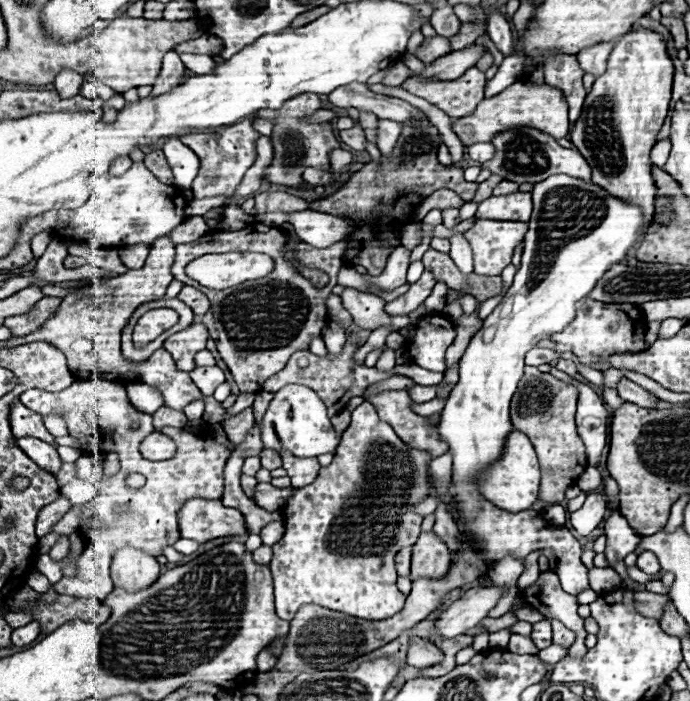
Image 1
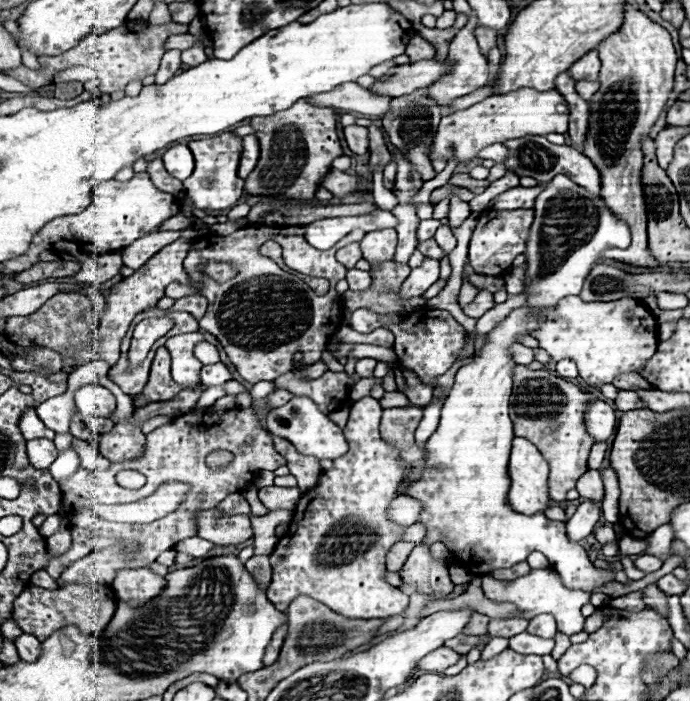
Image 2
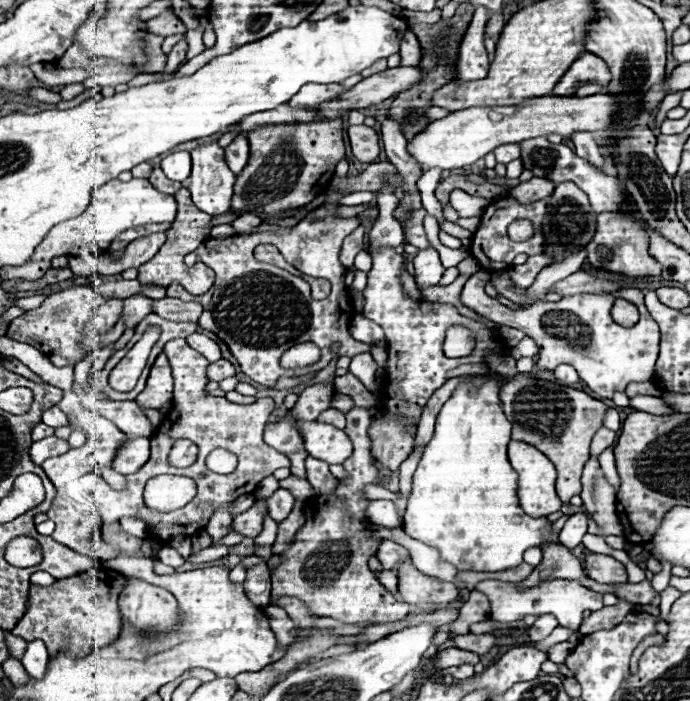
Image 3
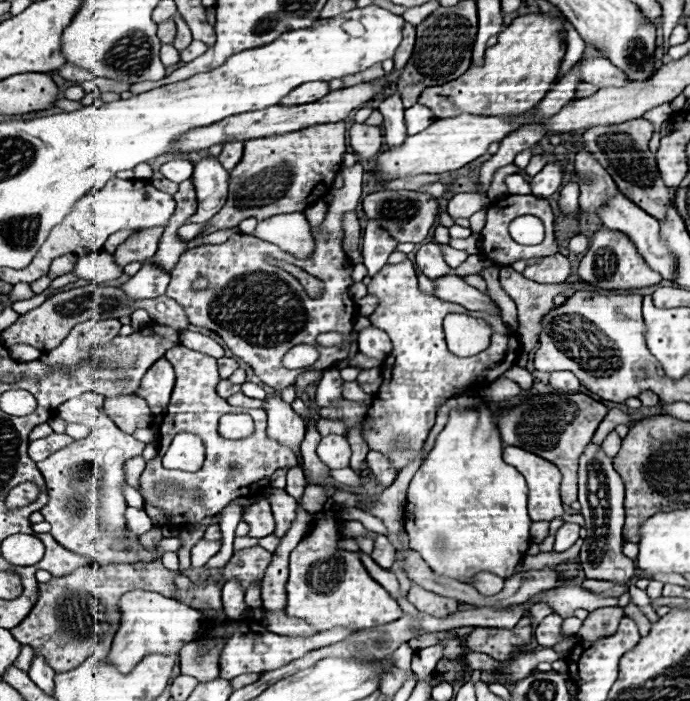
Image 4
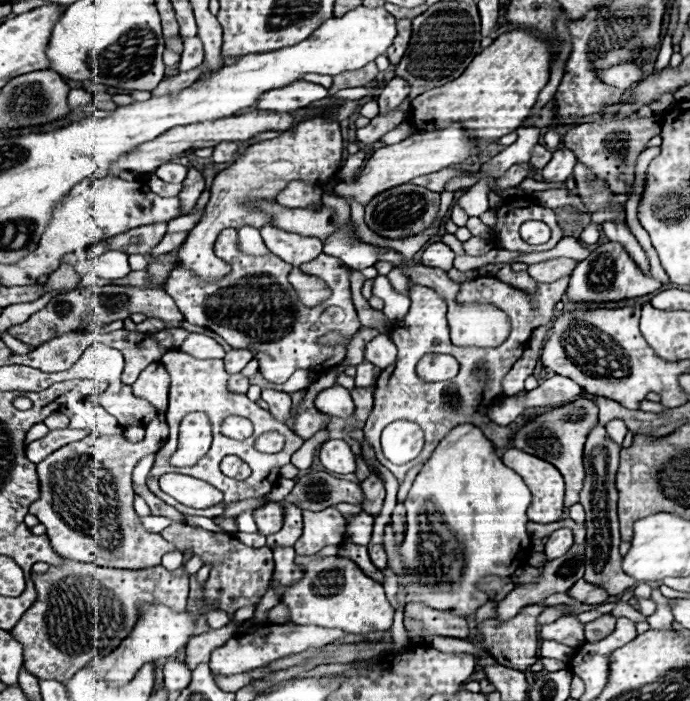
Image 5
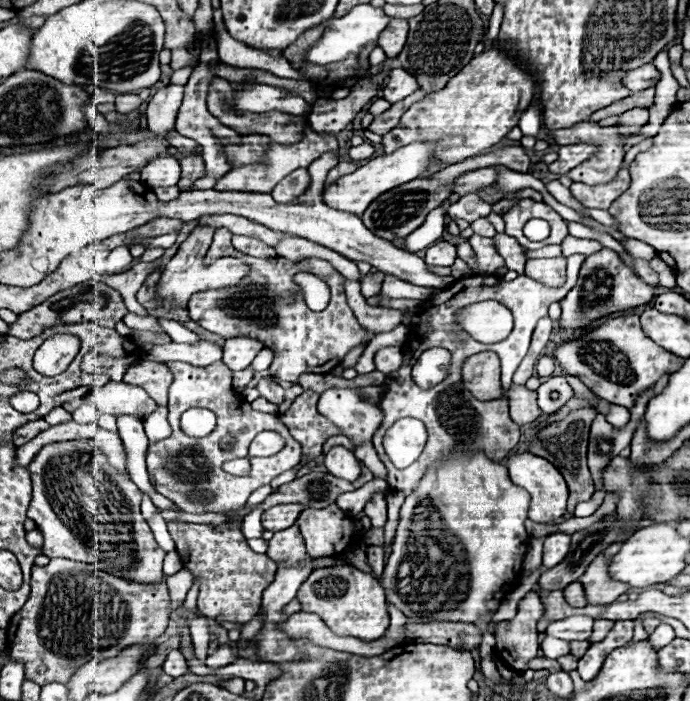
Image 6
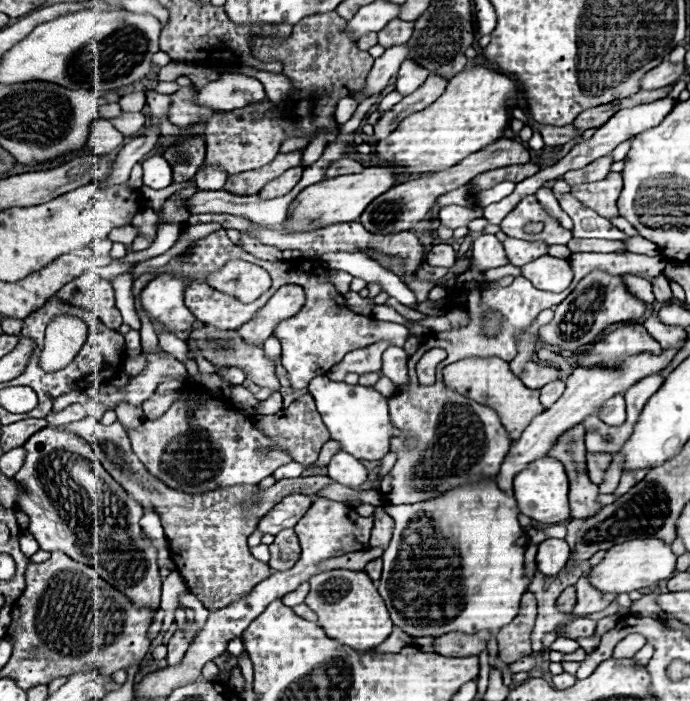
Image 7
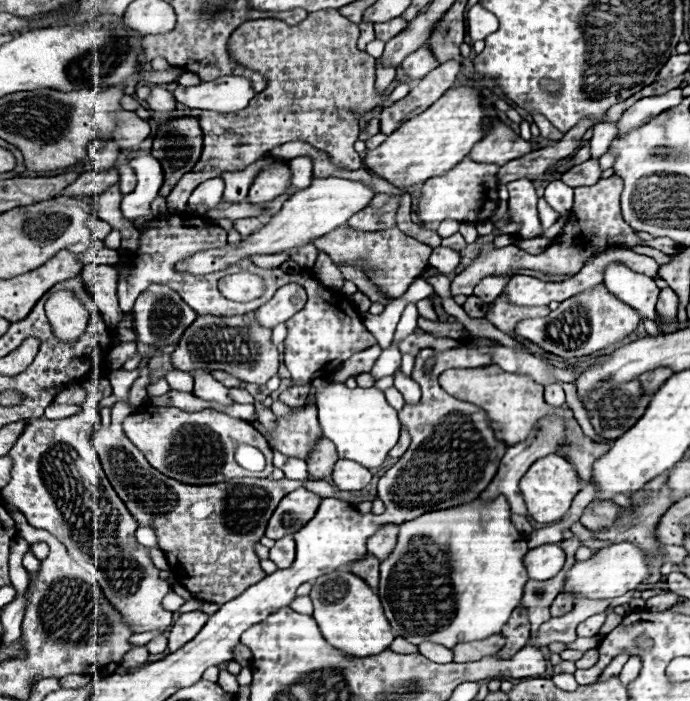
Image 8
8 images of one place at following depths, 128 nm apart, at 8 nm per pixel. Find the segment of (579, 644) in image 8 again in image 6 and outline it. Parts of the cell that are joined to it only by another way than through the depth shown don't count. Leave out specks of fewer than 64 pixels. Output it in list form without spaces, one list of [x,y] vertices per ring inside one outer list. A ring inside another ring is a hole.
[[[546,636],[542,642],[542,652],[546,658],[560,658],[570,654],[570,646],[566,640],[552,640],[552,636]]]

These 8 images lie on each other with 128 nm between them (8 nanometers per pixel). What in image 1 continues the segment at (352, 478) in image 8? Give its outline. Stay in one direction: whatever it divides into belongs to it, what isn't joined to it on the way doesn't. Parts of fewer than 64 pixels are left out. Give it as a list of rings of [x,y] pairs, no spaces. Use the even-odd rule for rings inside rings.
[[[288,384],[288,388],[280,388],[280,392],[274,394],[272,404],[268,406],[262,424],[260,434],[264,448],[272,448],[276,452],[292,452],[298,458],[312,458],[326,452],[334,452],[340,438],[334,432],[330,418],[326,416],[324,402],[312,392],[308,386],[300,384]]]

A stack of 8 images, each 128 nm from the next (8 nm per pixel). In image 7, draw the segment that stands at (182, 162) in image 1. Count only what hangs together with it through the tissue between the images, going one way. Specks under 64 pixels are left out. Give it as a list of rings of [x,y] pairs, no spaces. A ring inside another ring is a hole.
[[[152,156],[142,162],[144,168],[144,186],[160,190],[172,184],[172,168],[162,156]]]

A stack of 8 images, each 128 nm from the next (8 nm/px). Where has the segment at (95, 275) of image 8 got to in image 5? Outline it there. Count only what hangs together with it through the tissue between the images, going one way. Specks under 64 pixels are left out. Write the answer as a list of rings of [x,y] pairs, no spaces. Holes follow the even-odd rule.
[[[88,286],[88,288],[76,288],[74,292],[58,294],[52,298],[44,310],[32,314],[26,322],[16,324],[8,328],[8,334],[22,340],[28,346],[40,346],[54,336],[62,336],[66,332],[84,330],[90,326],[106,326],[114,320],[130,318],[132,314],[146,314],[148,318],[156,318],[166,322],[168,326],[180,328],[184,322],[184,316],[176,308],[174,300],[162,290],[162,288],[134,288],[134,286]]]

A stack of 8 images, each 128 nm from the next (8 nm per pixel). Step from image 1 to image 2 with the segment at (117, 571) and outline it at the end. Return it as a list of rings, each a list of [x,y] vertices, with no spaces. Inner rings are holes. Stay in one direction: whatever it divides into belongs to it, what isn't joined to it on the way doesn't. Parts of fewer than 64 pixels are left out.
[[[122,568],[116,572],[112,590],[118,600],[126,600],[132,606],[150,602],[164,590],[164,576],[154,574],[150,568]]]

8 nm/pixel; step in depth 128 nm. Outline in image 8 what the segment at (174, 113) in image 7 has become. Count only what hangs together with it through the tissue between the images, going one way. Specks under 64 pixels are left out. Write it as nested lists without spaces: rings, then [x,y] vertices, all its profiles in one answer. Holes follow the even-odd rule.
[[[152,88],[152,94],[150,94],[150,98],[146,100],[148,104],[150,104],[150,108],[154,110],[154,112],[174,112],[176,110],[176,100],[174,100],[174,96],[168,92],[168,90],[164,90],[164,88]]]

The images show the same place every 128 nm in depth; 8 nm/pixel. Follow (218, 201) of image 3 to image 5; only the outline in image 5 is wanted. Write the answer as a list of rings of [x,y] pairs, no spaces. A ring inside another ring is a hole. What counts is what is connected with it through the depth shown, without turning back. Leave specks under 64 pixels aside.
[[[204,210],[190,212],[186,216],[178,216],[176,220],[168,222],[168,232],[190,232],[200,222],[202,216],[204,216]]]

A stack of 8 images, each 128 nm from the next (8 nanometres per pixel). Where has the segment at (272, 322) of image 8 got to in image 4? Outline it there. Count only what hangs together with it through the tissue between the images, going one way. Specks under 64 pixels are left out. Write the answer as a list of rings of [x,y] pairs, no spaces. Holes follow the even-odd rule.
[[[220,358],[218,360],[218,376],[220,376],[220,380],[226,380],[234,370],[238,368],[238,362],[234,360],[234,358]]]

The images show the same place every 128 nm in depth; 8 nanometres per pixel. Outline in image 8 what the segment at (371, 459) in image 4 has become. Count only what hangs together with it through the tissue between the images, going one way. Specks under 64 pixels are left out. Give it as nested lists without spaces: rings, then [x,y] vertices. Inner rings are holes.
[[[386,524],[382,526],[376,534],[368,538],[368,552],[376,556],[378,560],[384,560],[392,548],[396,546],[396,536],[398,536],[398,526],[396,524]]]

